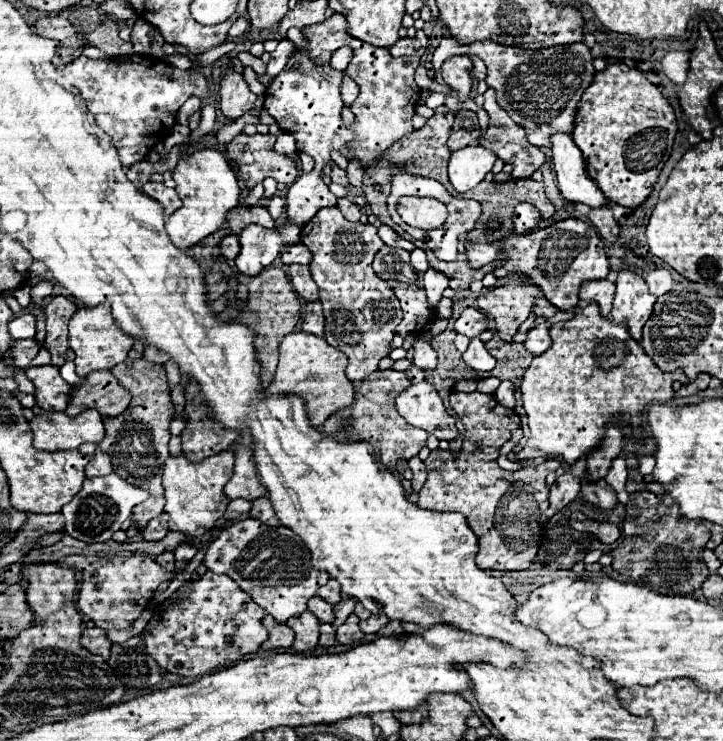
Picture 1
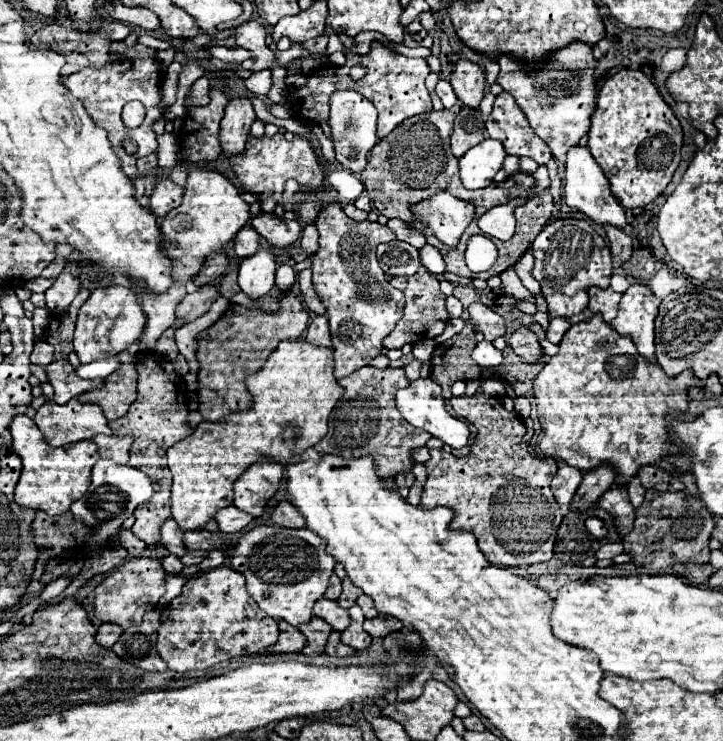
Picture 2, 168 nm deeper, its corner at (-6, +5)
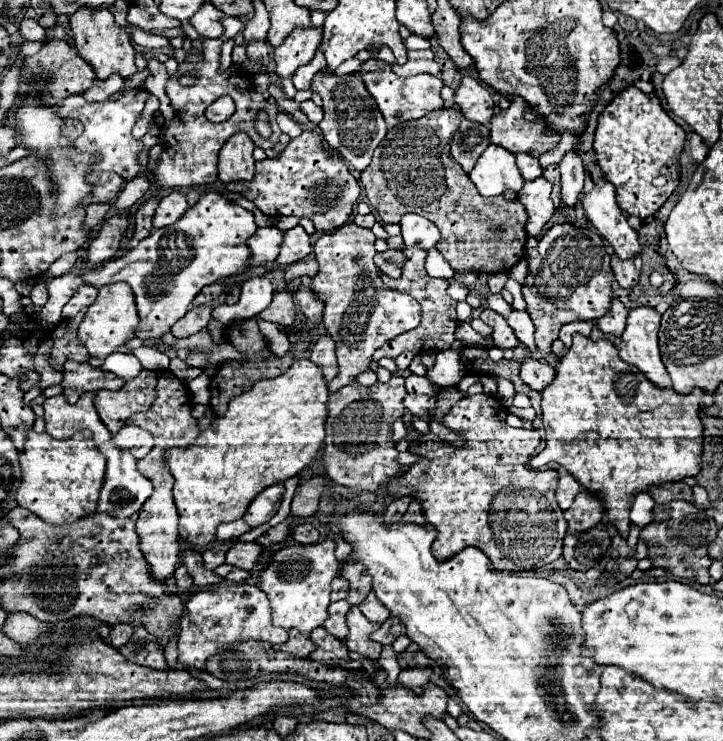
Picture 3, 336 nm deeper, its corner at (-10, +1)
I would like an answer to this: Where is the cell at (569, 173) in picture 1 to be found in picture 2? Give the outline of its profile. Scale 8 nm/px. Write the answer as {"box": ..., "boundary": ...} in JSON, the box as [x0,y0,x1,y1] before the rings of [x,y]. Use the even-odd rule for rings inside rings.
{"box":[565,147,627,229],"boundary":[[[573,147],[567,155],[567,165],[565,165],[565,203],[569,207],[579,209],[585,213],[591,221],[597,225],[615,225],[619,229],[627,227],[625,221],[625,209],[617,203],[617,199],[609,191],[609,181],[603,173],[603,169],[597,165],[593,155],[589,153],[587,147]]]}

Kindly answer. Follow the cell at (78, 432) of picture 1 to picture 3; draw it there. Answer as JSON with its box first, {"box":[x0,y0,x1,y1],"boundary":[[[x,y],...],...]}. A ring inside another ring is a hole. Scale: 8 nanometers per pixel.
{"box":[43,393,113,445],"boundary":[[[93,393],[81,395],[75,405],[67,403],[63,395],[49,397],[43,403],[43,409],[45,409],[45,433],[49,433],[59,441],[67,441],[77,431],[83,429],[89,429],[93,433],[95,445],[101,445],[113,437],[95,411]]]}

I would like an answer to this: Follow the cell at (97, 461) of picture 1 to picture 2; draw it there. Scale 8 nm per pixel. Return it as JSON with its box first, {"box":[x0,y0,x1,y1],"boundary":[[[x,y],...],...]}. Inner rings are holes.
{"box":[93,435,133,463],"boundary":[[[97,435],[93,439],[99,447],[99,455],[119,461],[119,463],[127,463],[129,461],[129,449],[133,445],[133,437],[119,437],[119,435]]]}

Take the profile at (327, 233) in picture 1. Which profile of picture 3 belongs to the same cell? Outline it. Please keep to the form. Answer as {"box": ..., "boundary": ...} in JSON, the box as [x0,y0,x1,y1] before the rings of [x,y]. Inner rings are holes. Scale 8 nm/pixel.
{"box":[311,223,421,391],"boundary":[[[345,223],[335,231],[323,233],[315,241],[313,253],[319,261],[319,273],[311,279],[313,293],[325,301],[323,323],[335,341],[339,361],[339,373],[329,383],[329,391],[335,391],[353,383],[359,373],[369,369],[373,353],[383,343],[415,329],[419,325],[421,307],[413,297],[393,291],[381,281],[381,273],[373,263],[377,251],[371,229]]]}

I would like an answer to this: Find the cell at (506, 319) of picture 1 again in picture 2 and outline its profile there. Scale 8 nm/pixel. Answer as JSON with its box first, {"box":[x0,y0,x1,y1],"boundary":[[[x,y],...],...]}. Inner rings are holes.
{"box":[509,327,547,363],"boundary":[[[519,327],[509,337],[509,347],[515,351],[515,355],[521,357],[523,363],[535,363],[535,361],[547,363],[547,359],[543,359],[543,349],[539,345],[537,335],[533,335],[527,327]]]}

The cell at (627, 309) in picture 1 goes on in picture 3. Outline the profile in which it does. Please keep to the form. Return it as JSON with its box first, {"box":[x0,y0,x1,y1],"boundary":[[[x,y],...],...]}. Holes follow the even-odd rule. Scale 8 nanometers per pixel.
{"box":[619,305,671,387],"boundary":[[[641,305],[631,309],[627,327],[621,335],[619,357],[643,371],[657,387],[671,387],[671,379],[667,377],[657,345],[659,321],[661,315],[653,307]]]}

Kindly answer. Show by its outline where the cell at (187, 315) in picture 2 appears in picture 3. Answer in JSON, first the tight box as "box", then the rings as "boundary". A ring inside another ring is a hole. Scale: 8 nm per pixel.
{"box":[171,305,213,339],"boundary":[[[199,305],[199,307],[189,309],[187,315],[181,317],[181,319],[173,325],[171,333],[173,333],[177,339],[181,339],[181,337],[189,337],[189,335],[195,335],[195,333],[203,331],[203,329],[207,327],[207,323],[211,321],[211,311],[213,311],[211,305]]]}

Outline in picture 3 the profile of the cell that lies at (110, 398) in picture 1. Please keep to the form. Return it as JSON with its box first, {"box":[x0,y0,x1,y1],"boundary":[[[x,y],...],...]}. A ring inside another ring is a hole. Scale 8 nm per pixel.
{"box":[93,369,157,435],"boundary":[[[141,369],[141,373],[135,379],[127,381],[121,389],[95,393],[93,403],[97,407],[97,413],[113,435],[125,425],[131,415],[149,409],[155,399],[155,383],[157,373]]]}

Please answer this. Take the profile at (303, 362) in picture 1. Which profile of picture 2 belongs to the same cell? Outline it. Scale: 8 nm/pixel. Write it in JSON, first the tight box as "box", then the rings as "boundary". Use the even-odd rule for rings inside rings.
{"box":[167,341,343,531],"boundary":[[[281,341],[267,363],[247,381],[253,405],[247,411],[235,411],[223,421],[201,421],[195,431],[167,451],[173,473],[171,511],[183,531],[197,531],[213,515],[233,505],[233,483],[249,465],[259,463],[253,453],[271,463],[287,465],[291,457],[305,453],[327,435],[327,419],[341,399],[343,389],[333,377],[333,351],[299,341]],[[299,427],[301,433],[293,443],[285,441],[285,429]]]}

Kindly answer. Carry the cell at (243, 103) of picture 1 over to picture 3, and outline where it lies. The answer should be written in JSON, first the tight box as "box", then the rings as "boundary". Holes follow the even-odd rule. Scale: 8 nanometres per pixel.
{"box":[219,131,255,183],"boundary":[[[237,131],[219,151],[219,179],[223,183],[229,181],[249,181],[255,173],[255,159],[253,159],[255,143],[245,131]]]}

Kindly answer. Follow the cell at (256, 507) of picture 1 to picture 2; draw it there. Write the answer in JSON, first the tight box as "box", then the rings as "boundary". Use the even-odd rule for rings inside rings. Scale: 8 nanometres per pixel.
{"box":[271,501,305,529],"boundary":[[[281,501],[273,513],[271,513],[271,521],[273,525],[279,525],[279,527],[295,527],[295,529],[301,529],[305,527],[305,521],[303,521],[303,515],[289,503],[289,501]]]}

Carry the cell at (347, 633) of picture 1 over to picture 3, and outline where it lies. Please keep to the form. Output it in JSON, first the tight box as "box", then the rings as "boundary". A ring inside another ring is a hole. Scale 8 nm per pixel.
{"box":[345,607,381,659],"boundary":[[[351,607],[347,615],[347,625],[349,625],[349,635],[345,639],[345,645],[349,651],[357,651],[363,657],[369,659],[379,659],[381,655],[381,645],[371,641],[369,635],[379,627],[377,623],[371,623],[357,607]]]}

